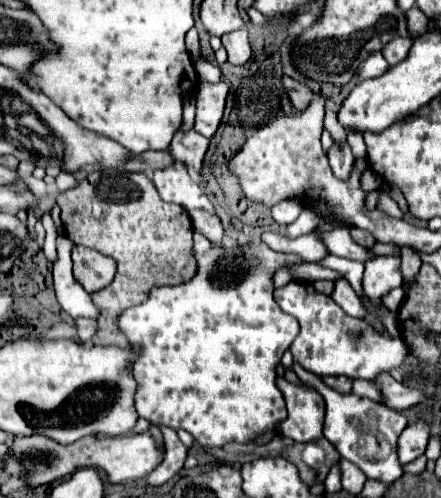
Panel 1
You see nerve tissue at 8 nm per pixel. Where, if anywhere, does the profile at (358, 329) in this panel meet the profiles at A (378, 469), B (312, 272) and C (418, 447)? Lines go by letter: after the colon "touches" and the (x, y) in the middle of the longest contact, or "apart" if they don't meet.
A: touches (307, 370)
B: touches (305, 281)
C: apart

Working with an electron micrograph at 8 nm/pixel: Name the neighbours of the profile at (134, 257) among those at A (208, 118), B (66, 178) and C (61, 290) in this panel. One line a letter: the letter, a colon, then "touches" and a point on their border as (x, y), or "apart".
A: apart
B: touches (69, 189)
C: touches (95, 306)

